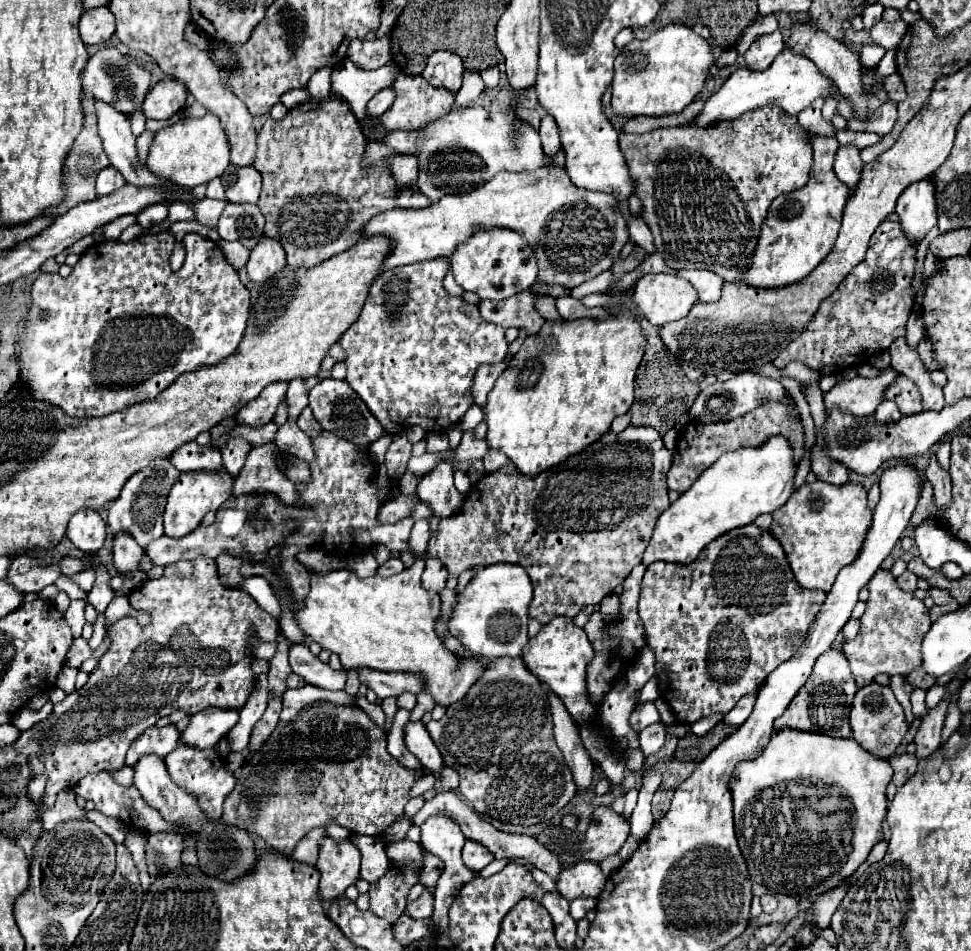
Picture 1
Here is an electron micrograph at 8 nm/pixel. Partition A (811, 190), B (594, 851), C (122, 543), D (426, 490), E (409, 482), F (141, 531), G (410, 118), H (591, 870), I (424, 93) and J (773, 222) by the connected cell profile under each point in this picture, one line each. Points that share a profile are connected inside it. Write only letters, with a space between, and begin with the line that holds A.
A J
B
C
D
E
F
G I
H

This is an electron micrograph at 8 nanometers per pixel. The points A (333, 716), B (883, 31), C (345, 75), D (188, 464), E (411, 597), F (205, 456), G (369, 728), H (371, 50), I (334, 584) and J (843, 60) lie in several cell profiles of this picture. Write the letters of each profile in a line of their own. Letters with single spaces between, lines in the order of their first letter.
A G
B
C
D F
E I
H
J

